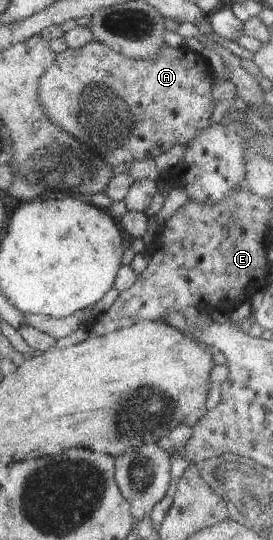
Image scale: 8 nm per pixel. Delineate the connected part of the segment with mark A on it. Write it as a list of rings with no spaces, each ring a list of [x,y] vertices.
[[[93,41],[87,46],[78,49],[67,49],[64,52],[57,54],[54,58],[52,67],[38,80],[38,102],[46,114],[46,118],[50,120],[54,126],[58,126],[68,132],[68,135],[82,141],[84,144],[93,149],[93,151],[108,162],[108,166],[118,166],[122,163],[133,161],[142,161],[145,159],[154,159],[160,154],[164,154],[176,145],[186,145],[192,142],[198,132],[202,132],[211,122],[211,116],[215,108],[215,101],[212,96],[214,70],[209,65],[208,60],[198,52],[192,52],[186,45],[182,48],[171,48],[170,46],[162,46],[160,54],[154,56],[152,60],[136,60],[136,58],[128,58],[122,54],[113,52],[104,44]]]

